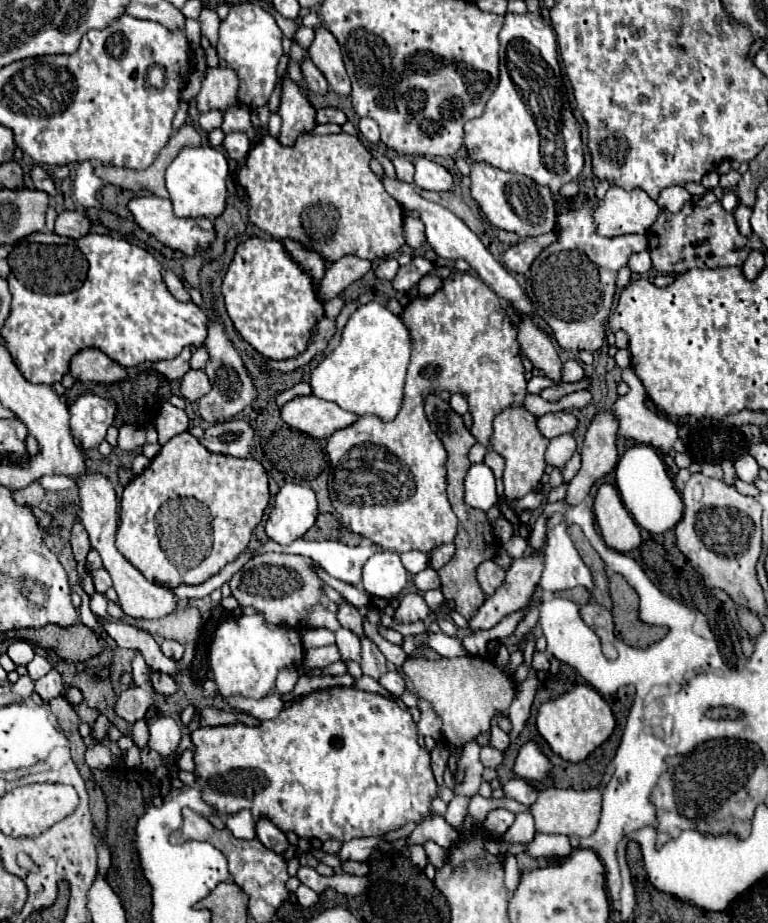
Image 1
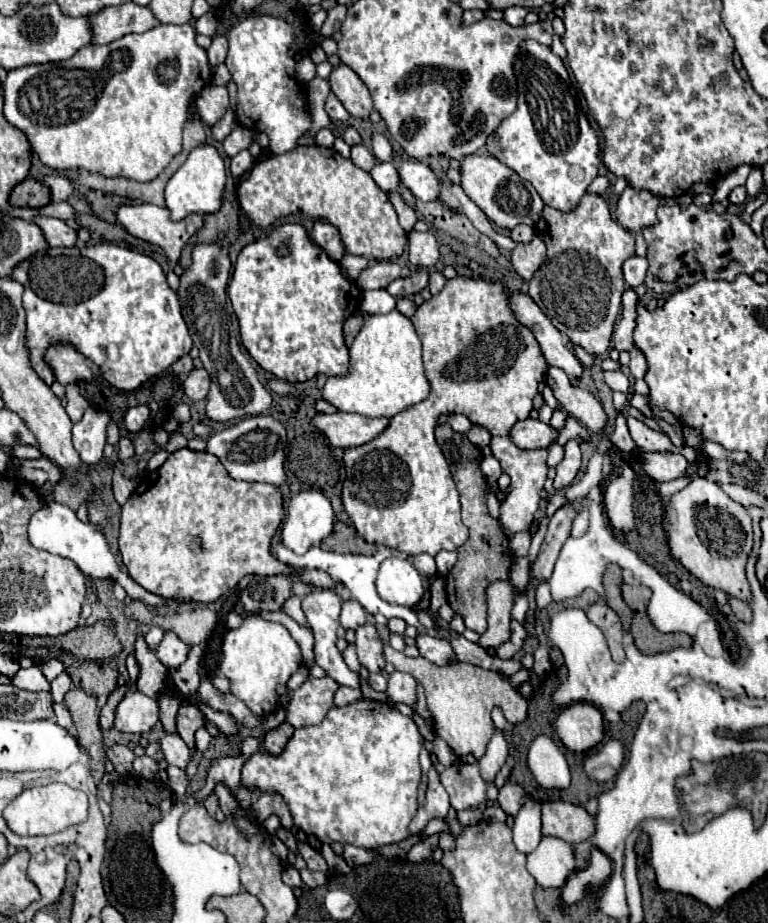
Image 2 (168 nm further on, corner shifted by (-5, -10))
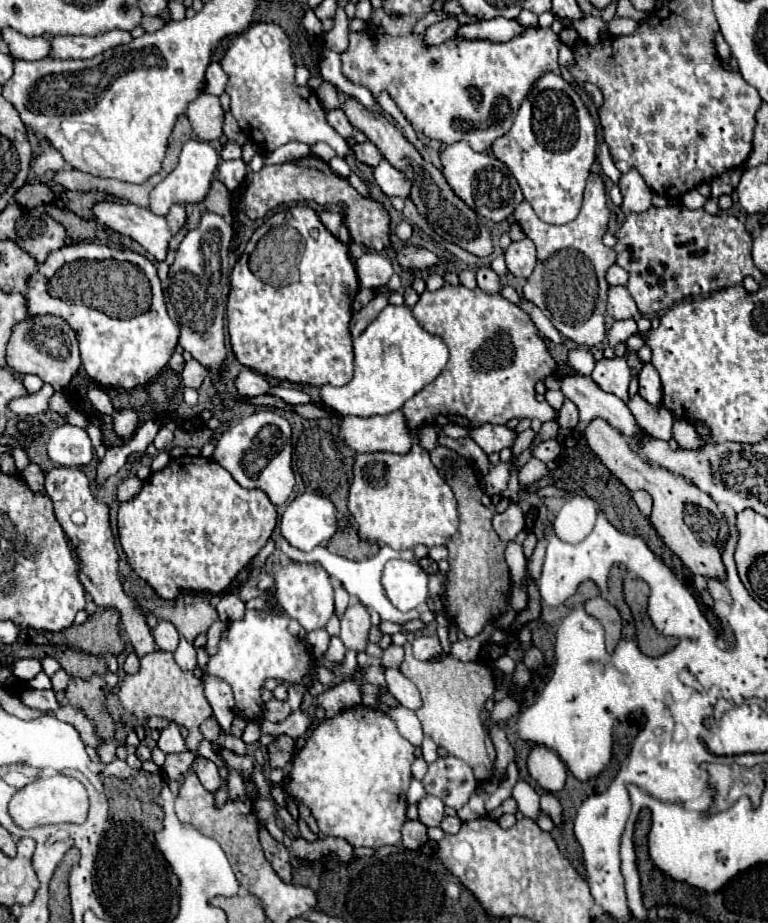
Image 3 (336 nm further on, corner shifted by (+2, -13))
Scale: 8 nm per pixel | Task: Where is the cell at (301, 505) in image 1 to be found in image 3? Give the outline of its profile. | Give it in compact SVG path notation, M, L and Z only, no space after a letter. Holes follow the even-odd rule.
M319 494L297 496L281 516L283 538L303 552L327 544L335 530L335 508L329 498Z

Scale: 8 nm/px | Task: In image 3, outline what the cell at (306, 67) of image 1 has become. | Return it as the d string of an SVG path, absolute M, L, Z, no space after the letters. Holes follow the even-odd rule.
M335 108L335 110L325 110L325 116L327 116L327 122L343 136L343 138L351 138L353 136L353 126L351 122L347 120L347 116L343 114L343 110Z

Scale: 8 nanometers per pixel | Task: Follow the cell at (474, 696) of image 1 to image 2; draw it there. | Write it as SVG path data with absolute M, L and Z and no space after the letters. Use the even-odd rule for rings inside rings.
M384 647L384 657L390 657L396 671L410 673L416 681L420 681L420 685L424 687L428 709L434 717L434 729L458 757L472 755L480 759L486 753L486 745L494 733L494 723L490 719L490 711L494 705L500 705L504 715L508 719L514 719L514 725L526 719L526 707L528 707L526 699L508 685L504 675L496 671L482 669L478 665L462 661L452 661L444 667L438 667L426 661L424 657L412 659L400 651L394 651L392 647Z

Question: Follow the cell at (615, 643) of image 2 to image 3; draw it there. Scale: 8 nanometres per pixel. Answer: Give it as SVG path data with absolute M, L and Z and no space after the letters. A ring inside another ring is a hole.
M601 596L591 598L585 602L585 612L593 618L597 618L601 622L601 626L605 628L605 642L607 642L607 650L609 654L613 654L619 638L621 638L621 618L619 612Z

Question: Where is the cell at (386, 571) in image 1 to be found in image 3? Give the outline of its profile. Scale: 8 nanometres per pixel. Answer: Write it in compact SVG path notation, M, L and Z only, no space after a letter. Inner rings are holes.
M389 560L381 578L391 604L401 612L423 606L427 600L427 574L415 560Z

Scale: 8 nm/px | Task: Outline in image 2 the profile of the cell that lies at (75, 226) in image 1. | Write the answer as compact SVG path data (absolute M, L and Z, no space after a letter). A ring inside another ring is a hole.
M38 215L32 219L32 223L36 223L42 229L44 239L50 247L72 247L76 243L76 231L60 219Z

